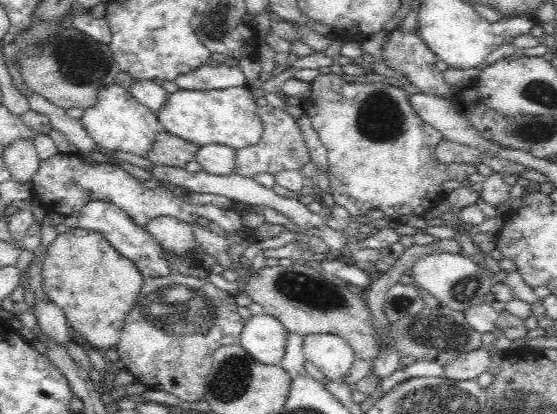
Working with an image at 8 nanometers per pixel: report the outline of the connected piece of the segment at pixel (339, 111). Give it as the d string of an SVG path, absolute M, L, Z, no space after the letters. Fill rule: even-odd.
M321 73L315 80L311 83L311 92L309 96L302 97L299 99L298 110L305 109L305 113L311 117L311 122L313 123L313 128L315 132L319 135L321 142L325 145L327 149L327 156L329 161L328 171L330 180L330 192L338 206L344 206L351 217L364 216L367 210L371 208L378 207L385 216L389 216L392 219L398 219L402 214L412 214L420 215L433 208L437 202L439 202L444 194L443 184L449 182L449 180L458 180L462 182L465 179L469 179L473 174L477 174L475 167L468 167L462 165L456 165L454 163L445 164L439 162L436 157L435 148L437 142L441 140L442 136L439 131L435 130L431 125L427 124L417 113L416 110L411 106L410 103L410 92L411 90L402 86L401 84L396 84L395 86L389 86L389 84L379 84L378 82L365 82L365 83L353 83L345 81L337 73Z

